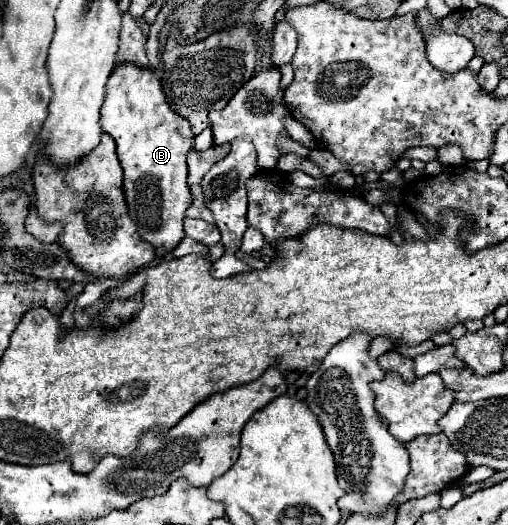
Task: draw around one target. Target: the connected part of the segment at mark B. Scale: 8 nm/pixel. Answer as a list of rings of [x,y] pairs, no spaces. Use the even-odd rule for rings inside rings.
[[[119,65],[111,73],[105,89],[105,101],[101,107],[101,129],[117,145],[117,157],[123,167],[123,193],[131,219],[137,225],[137,231],[143,241],[151,243],[157,251],[157,259],[169,255],[185,237],[183,219],[185,211],[191,205],[191,193],[187,185],[187,153],[193,147],[193,133],[187,119],[179,117],[167,105],[163,95],[161,81],[151,69],[139,69],[133,65]]]

